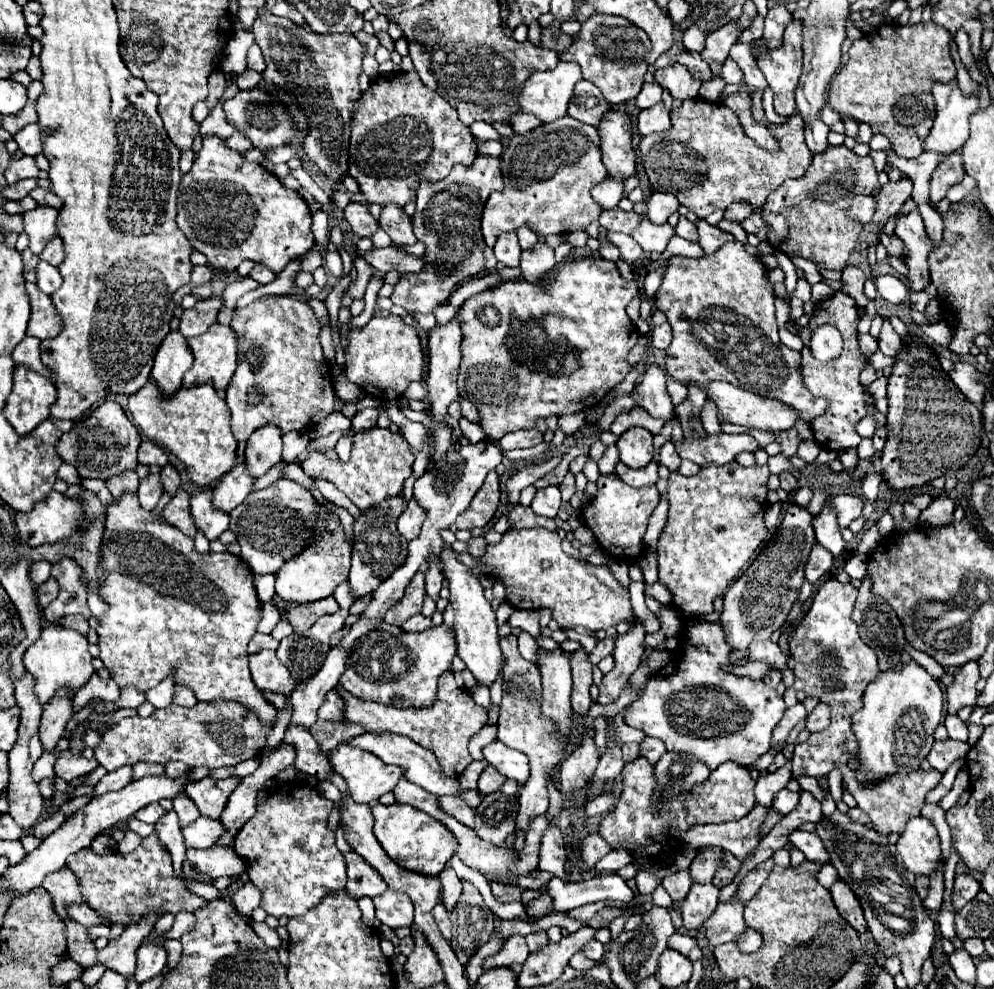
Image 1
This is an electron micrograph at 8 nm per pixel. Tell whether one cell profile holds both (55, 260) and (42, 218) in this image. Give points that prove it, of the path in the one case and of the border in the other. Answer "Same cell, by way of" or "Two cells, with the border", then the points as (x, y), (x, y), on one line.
Two cells, with the border (38, 255), (40, 254), (40, 252), (42, 252), (44, 246), (49, 242), (49, 239), (59, 237)

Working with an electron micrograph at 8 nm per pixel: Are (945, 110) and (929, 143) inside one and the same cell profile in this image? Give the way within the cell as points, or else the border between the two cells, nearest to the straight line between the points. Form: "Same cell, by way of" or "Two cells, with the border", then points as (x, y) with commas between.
Same cell, by way of (947, 131)

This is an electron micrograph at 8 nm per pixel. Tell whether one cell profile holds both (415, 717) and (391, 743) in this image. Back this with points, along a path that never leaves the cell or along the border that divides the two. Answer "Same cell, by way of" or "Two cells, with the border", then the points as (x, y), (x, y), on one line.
Two cells, with the border (365, 731), (367, 733), (399, 734), (400, 736), (411, 738), (426, 750), (431, 750), (436, 755), (436, 760), (440, 763), (440, 768), (442, 769)

